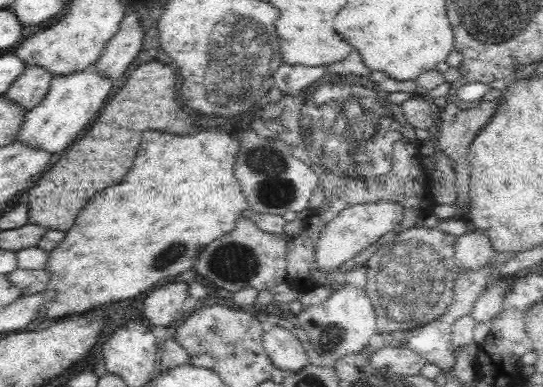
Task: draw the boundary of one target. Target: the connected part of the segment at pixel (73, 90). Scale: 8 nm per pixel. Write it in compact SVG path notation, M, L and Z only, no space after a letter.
M92 66L70 74L56 75L42 103L26 114L16 141L24 141L30 147L42 147L52 153L64 152L64 148L70 146L70 142L76 140L80 132L86 130L86 126L96 119L98 112L108 102L114 82L114 79Z

